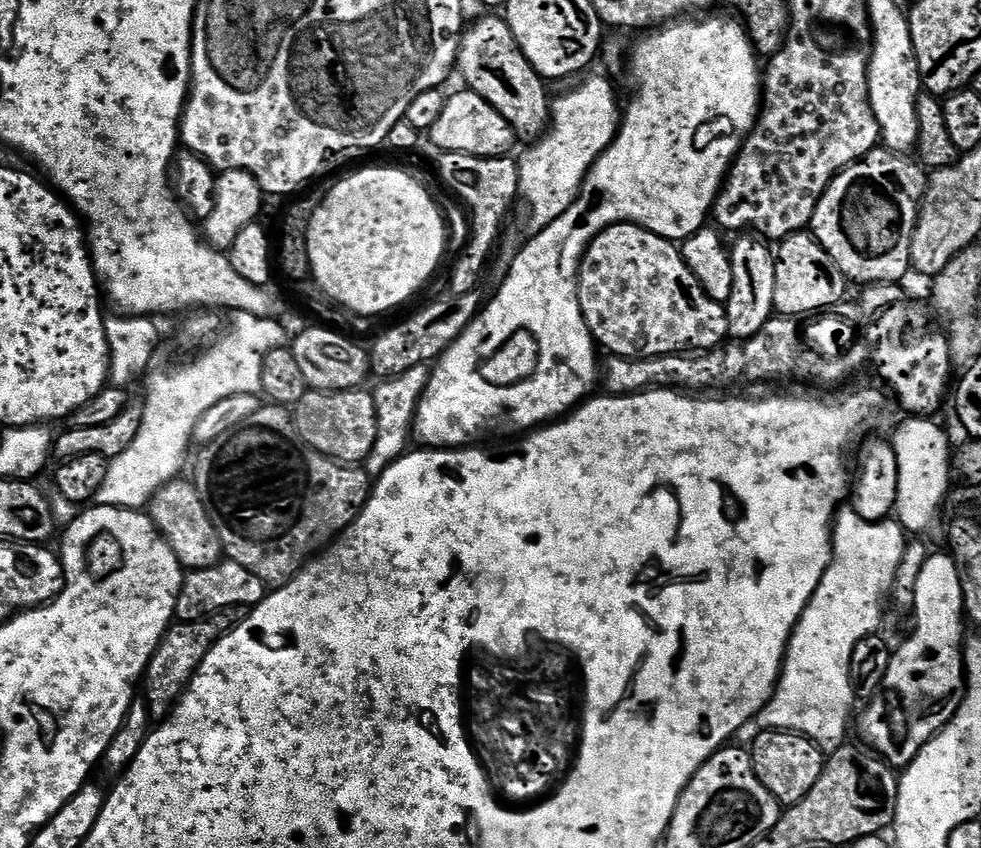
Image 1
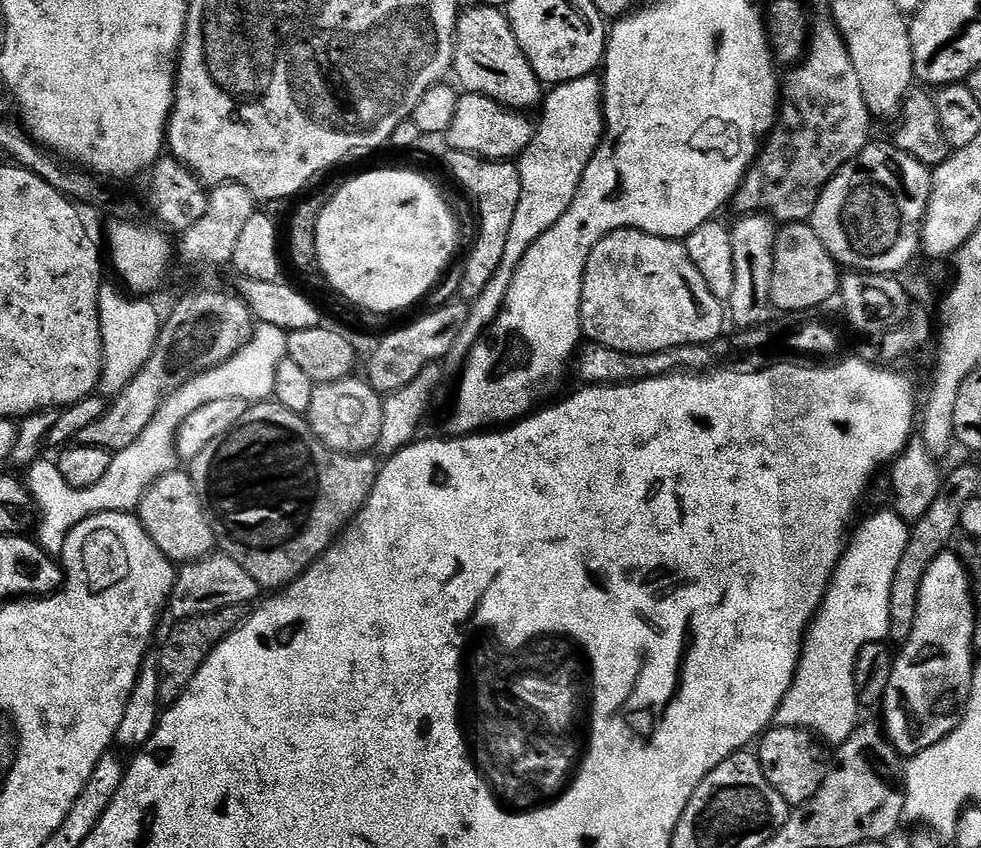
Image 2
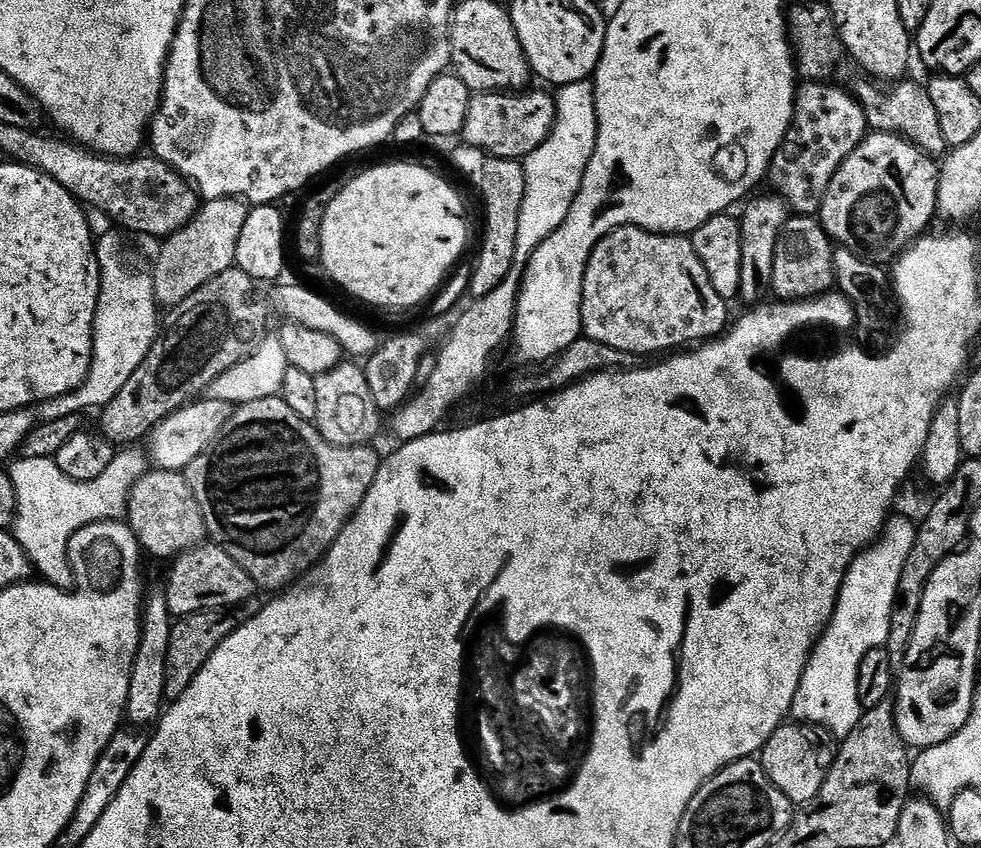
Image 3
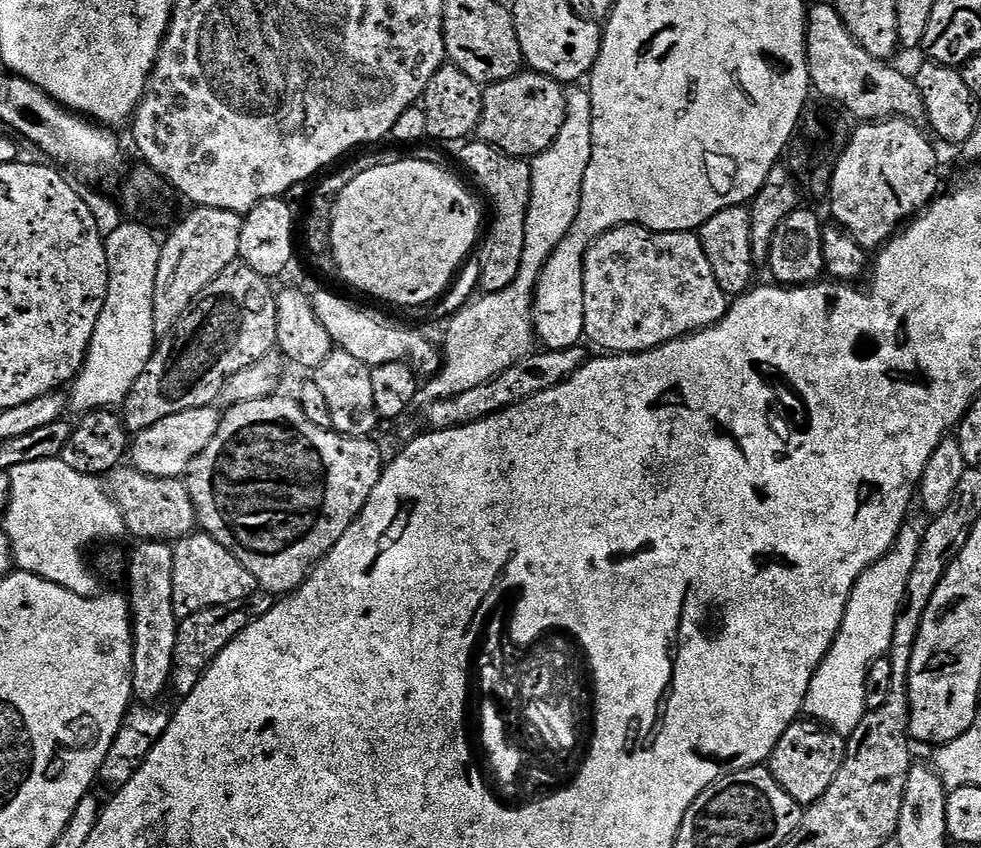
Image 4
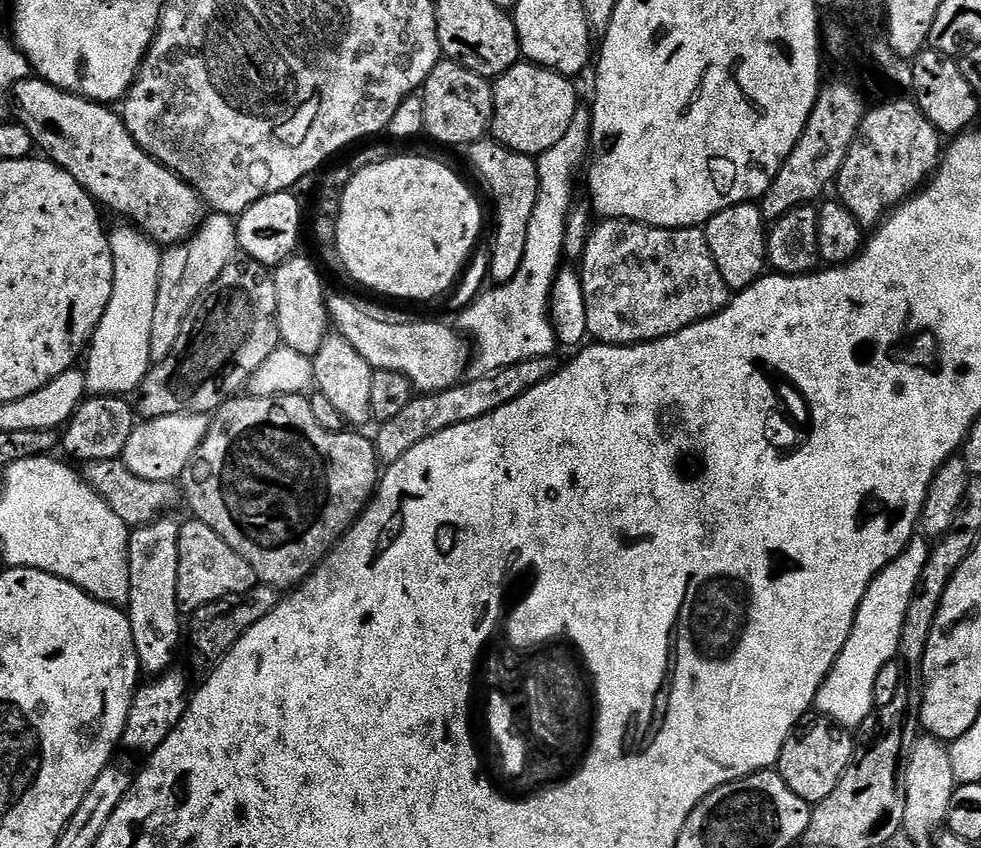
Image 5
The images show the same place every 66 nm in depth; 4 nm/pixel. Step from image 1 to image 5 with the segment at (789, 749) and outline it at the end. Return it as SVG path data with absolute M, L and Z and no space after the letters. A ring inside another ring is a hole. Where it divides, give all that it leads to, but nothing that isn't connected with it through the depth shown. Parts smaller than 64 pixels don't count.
M831 723L812 724L809 728L801 727L793 732L791 738L782 746L782 754L778 771L782 782L798 794L808 804L821 804L838 786L842 774L850 767L854 760L854 740L845 729ZM804 728L804 729L803 729Z

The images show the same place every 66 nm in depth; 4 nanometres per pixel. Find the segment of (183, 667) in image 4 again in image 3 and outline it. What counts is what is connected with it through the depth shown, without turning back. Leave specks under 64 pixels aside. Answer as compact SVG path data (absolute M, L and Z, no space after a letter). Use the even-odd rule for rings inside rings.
M253 598L242 602L239 606L202 610L179 617L170 630L170 650L166 653L165 701L177 700L190 686L190 682L194 682L198 670L202 670L202 666L210 662L210 654L214 654L214 650L218 650L218 646L222 646L222 642L226 642L230 634L237 632L246 621L259 614L264 605L263 599Z

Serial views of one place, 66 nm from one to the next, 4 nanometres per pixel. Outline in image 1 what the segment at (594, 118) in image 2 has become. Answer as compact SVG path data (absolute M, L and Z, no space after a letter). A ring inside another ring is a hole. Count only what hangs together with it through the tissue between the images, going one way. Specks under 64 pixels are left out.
M592 76L565 96L557 100L555 97L550 104L548 131L529 147L532 149L524 157L519 157L518 196L528 207L529 233L535 234L550 226L550 222L557 220L576 201L586 174L620 130L622 108L616 105L616 92L607 80L609 77L604 76Z

